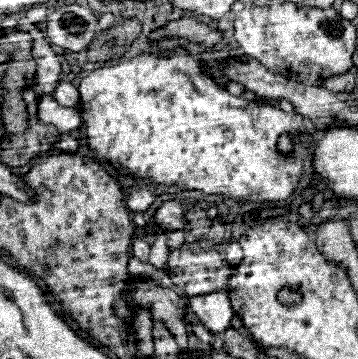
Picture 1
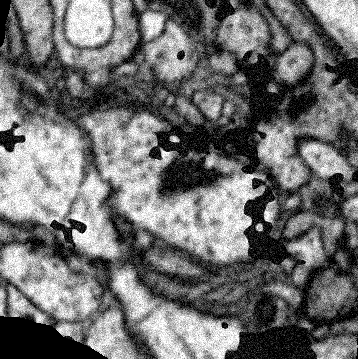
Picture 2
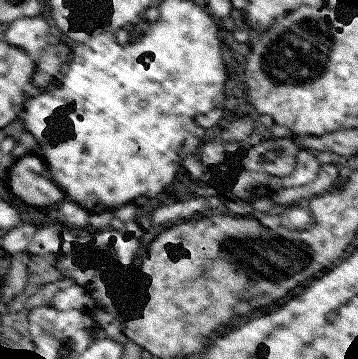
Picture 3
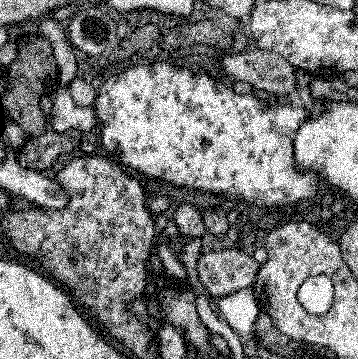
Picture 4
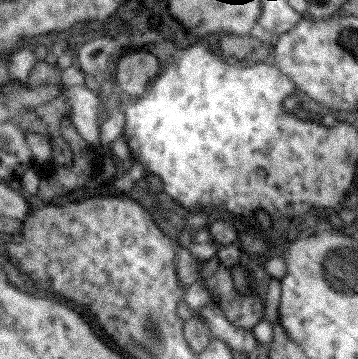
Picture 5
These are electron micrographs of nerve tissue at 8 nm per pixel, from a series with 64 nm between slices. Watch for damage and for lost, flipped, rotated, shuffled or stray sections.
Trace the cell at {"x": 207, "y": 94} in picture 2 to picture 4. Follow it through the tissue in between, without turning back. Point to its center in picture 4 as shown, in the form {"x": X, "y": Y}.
{"x": 188, "y": 219}

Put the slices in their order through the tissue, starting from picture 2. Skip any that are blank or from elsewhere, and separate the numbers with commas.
2, 4, 1, 5, 3

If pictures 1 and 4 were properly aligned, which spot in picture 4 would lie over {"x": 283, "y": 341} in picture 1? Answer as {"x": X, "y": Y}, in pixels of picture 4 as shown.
{"x": 309, "y": 339}

